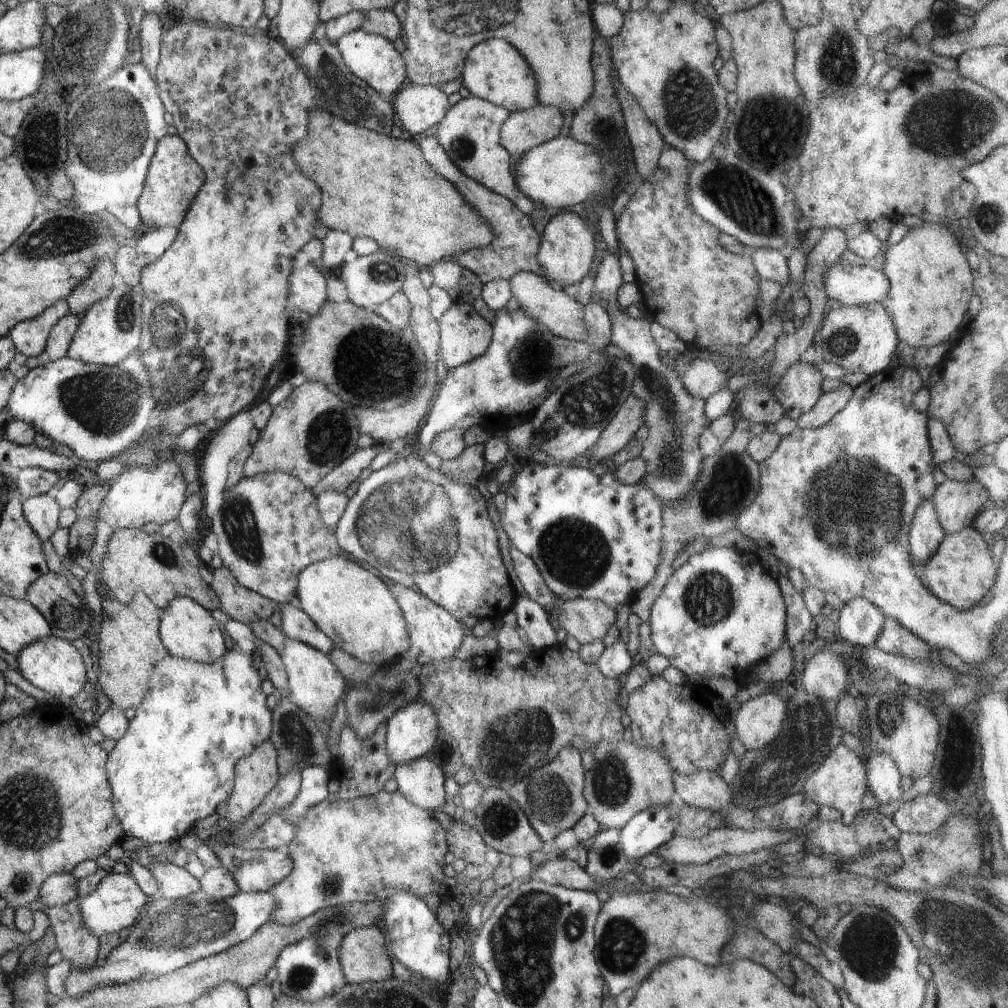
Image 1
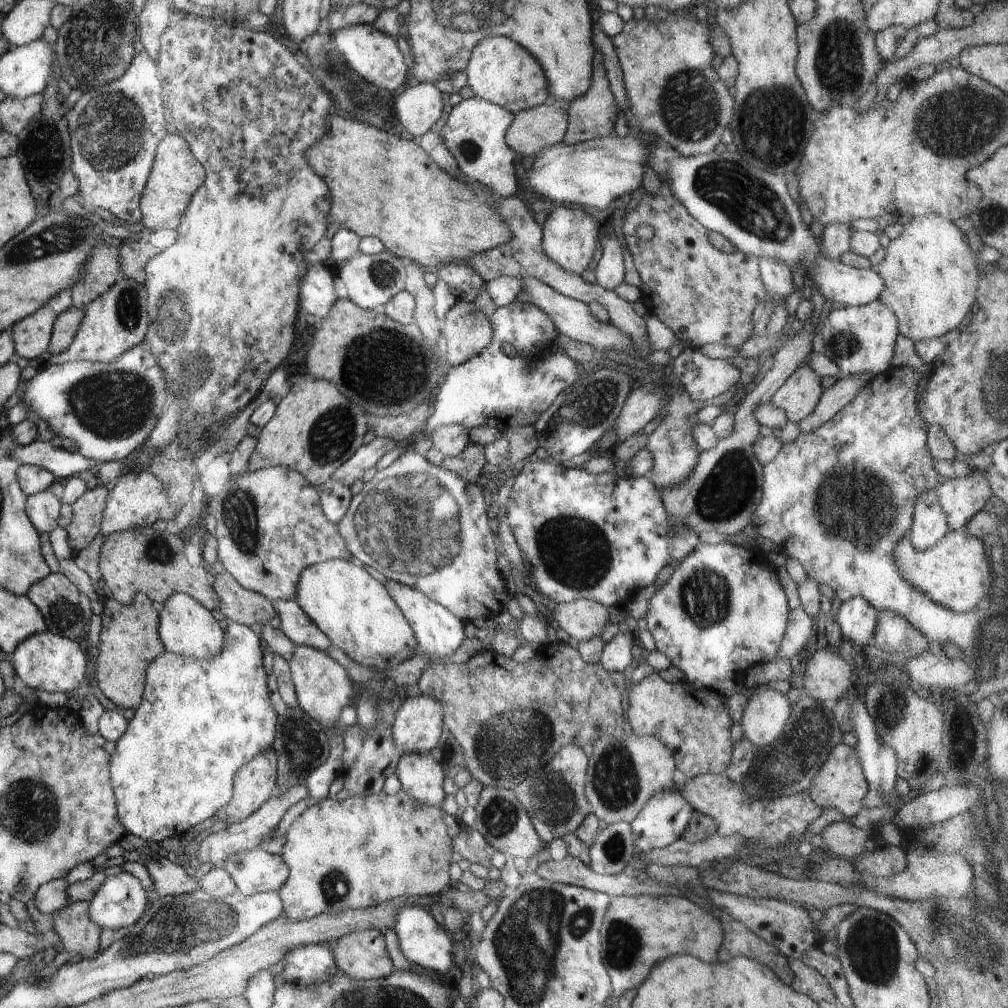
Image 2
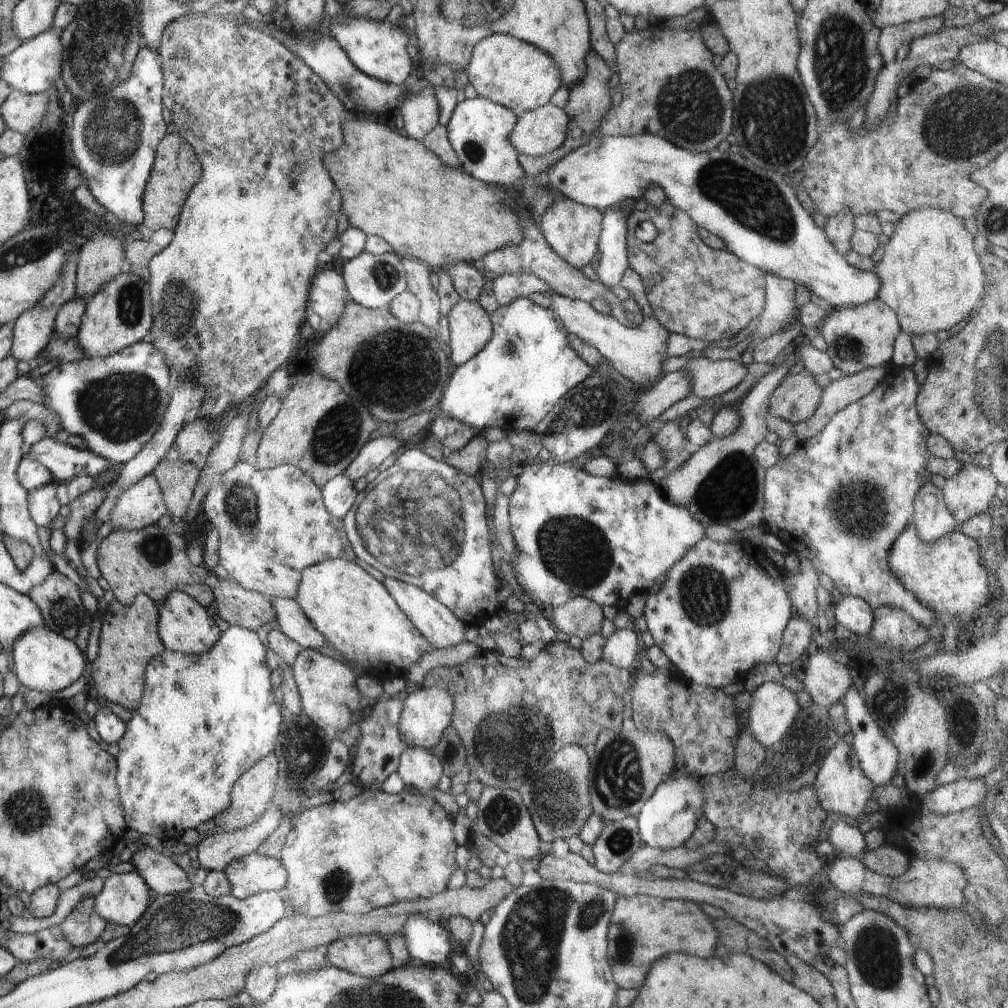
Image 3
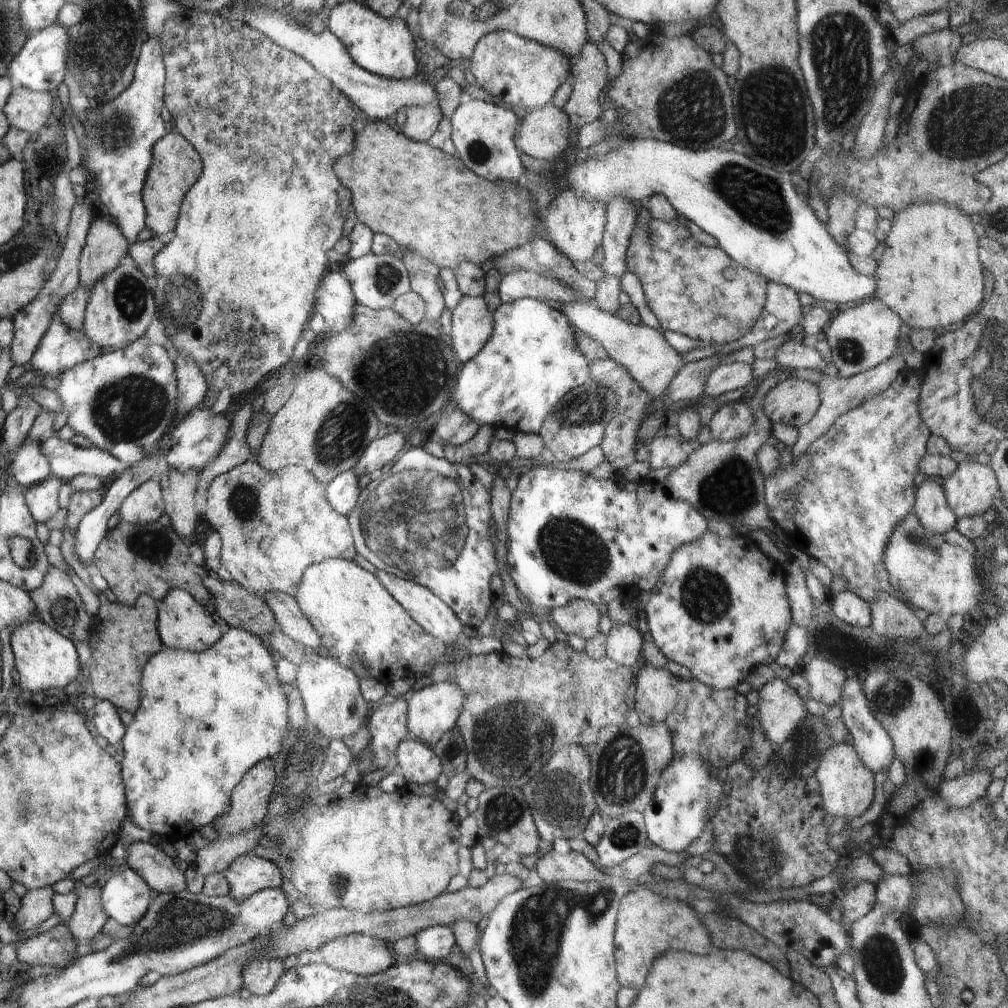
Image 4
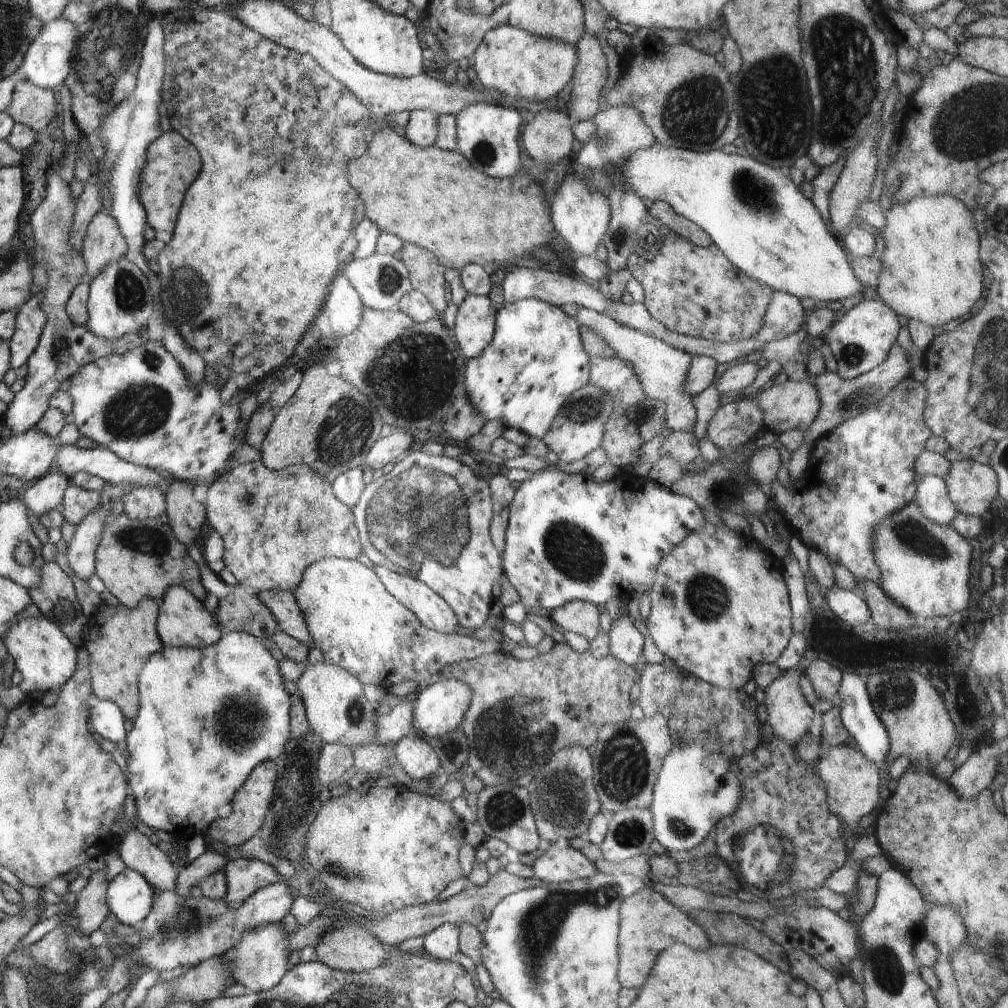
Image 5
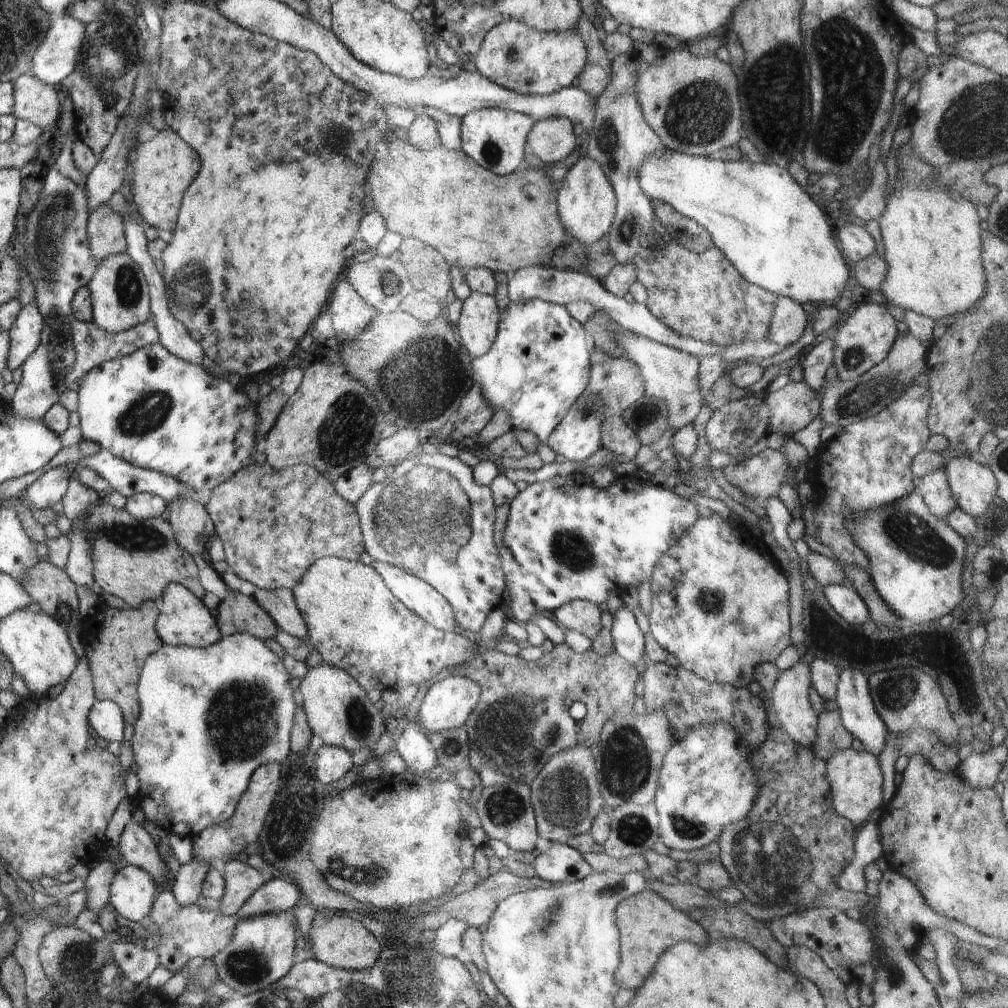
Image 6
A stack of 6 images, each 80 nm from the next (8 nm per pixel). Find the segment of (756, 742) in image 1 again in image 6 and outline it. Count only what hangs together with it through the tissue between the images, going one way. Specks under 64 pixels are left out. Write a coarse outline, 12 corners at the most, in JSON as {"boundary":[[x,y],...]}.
{"boundary":[[809,664],[779,671],[768,694],[780,727],[807,749],[819,740]]}

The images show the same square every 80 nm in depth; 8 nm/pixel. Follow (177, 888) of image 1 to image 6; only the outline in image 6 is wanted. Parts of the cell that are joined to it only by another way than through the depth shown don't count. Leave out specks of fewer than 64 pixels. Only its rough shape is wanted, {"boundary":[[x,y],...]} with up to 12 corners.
{"boundary":[[132,818],[116,850],[125,864],[166,878],[152,836]]}

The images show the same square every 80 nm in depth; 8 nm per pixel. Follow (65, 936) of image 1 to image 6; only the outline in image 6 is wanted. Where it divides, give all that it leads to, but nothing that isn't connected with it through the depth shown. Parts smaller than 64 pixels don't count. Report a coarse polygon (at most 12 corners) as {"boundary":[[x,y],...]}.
{"boundary":[[99,861],[86,877],[87,910],[96,916],[109,902],[116,864]]}

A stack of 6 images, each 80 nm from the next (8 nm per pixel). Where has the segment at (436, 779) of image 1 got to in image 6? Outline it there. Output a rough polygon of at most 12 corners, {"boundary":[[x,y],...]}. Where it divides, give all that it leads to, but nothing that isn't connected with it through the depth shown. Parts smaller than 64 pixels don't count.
{"boundary":[[412,721],[395,749],[413,774],[437,764],[428,732]]}

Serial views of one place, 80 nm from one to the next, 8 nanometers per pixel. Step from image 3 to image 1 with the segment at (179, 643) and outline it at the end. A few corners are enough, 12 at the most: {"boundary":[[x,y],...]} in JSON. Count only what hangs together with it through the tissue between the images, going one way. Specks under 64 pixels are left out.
{"boundary":[[180,597],[162,612],[172,656],[204,664],[226,656],[220,626]]}

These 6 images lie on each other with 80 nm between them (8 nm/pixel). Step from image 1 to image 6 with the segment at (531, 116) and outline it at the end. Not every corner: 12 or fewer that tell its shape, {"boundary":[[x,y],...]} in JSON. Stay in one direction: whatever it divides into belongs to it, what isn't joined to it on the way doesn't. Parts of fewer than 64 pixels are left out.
{"boundary":[[535,121],[528,146],[544,162],[564,160],[577,144],[573,123]]}

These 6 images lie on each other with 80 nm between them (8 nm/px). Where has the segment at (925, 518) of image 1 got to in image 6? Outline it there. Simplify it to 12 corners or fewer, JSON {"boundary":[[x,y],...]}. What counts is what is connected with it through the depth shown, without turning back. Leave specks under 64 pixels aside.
{"boundary":[[945,466],[922,477],[918,487],[934,516],[957,507]]}

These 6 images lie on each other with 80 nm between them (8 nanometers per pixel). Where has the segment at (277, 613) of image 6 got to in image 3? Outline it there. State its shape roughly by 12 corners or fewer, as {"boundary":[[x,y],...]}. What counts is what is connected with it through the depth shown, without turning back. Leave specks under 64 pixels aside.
{"boundary":[[273,599],[281,631],[303,649],[324,637],[296,599]]}

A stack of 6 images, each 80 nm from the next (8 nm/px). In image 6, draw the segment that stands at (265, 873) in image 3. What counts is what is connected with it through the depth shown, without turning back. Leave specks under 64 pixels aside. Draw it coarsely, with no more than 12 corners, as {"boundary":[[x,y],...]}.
{"boundary":[[237,858],[226,863],[217,906],[236,916],[269,876]]}

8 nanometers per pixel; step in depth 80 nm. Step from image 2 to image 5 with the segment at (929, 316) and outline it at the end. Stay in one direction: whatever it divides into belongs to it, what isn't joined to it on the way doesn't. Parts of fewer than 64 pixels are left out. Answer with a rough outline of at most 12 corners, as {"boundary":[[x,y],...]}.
{"boundary":[[894,204],[877,292],[930,326],[982,296],[974,214]]}

